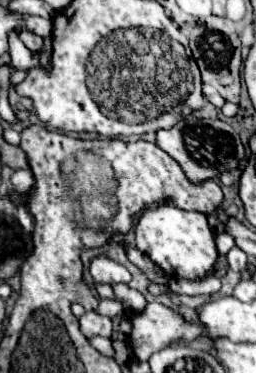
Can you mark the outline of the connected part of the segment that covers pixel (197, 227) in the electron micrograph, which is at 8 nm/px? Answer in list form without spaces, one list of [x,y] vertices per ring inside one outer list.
[[[159,205],[147,209],[135,227],[135,245],[143,251],[165,275],[197,281],[209,275],[217,261],[215,233],[211,231],[207,217],[199,211],[185,211],[175,205]]]

